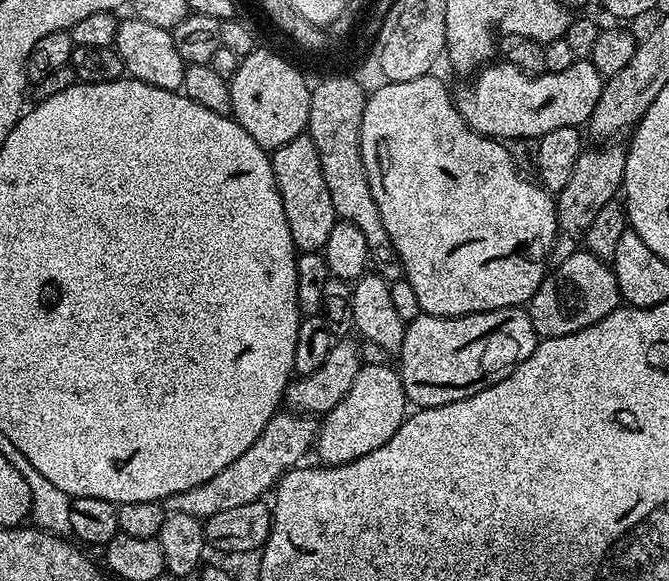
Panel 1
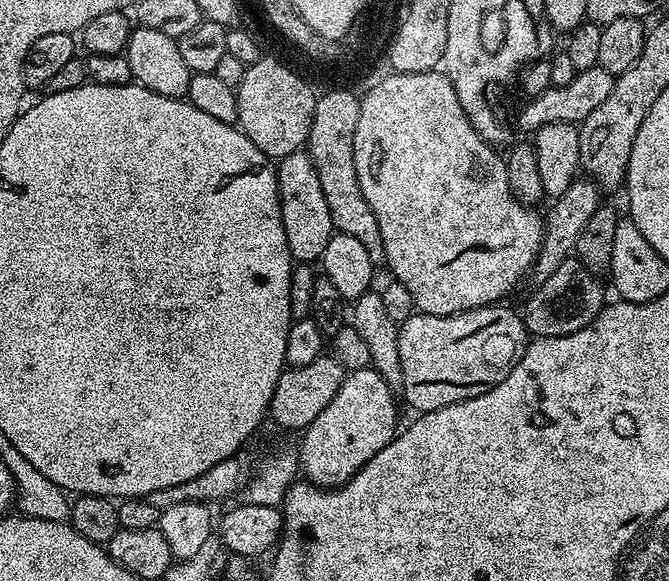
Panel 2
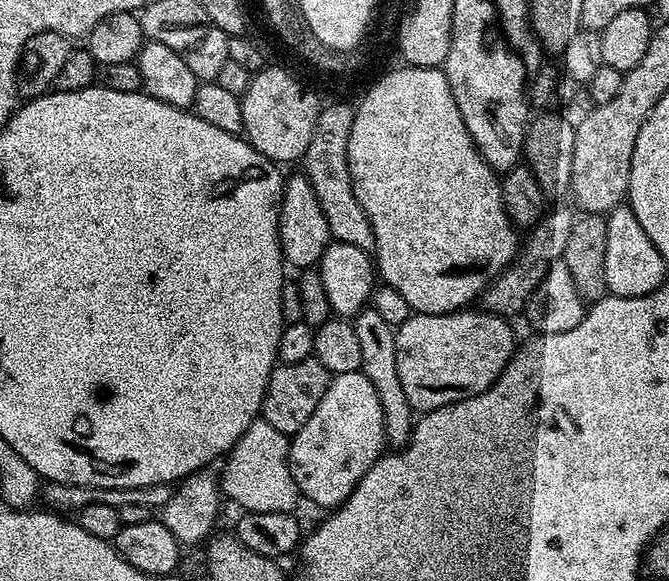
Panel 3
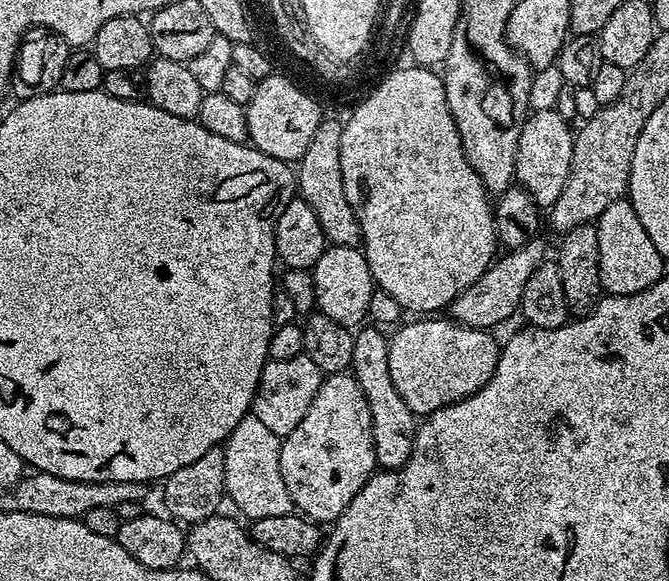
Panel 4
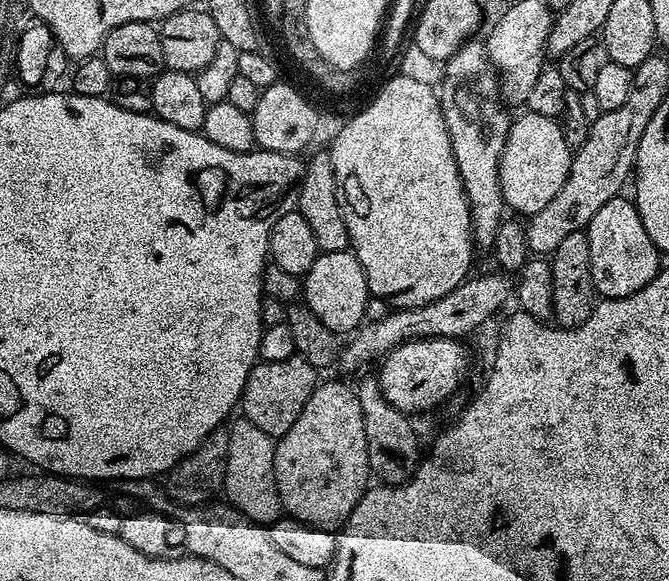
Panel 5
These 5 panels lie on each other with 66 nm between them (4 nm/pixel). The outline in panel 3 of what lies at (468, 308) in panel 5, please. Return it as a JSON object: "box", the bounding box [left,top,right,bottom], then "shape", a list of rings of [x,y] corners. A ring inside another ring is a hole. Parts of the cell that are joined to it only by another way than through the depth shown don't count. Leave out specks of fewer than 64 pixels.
{"box":[482,208,576,318],"shape":[[[556,208],[553,212],[551,209],[547,214],[541,216],[540,221],[531,228],[527,233],[528,241],[525,244],[523,241],[522,251],[516,259],[484,289],[482,308],[485,313],[505,318],[519,317],[523,313],[530,294],[534,294],[534,290],[538,290],[542,278],[546,278],[546,270],[550,270],[552,263],[563,257],[566,242],[570,238],[570,230],[576,221],[573,209],[569,208]]]}

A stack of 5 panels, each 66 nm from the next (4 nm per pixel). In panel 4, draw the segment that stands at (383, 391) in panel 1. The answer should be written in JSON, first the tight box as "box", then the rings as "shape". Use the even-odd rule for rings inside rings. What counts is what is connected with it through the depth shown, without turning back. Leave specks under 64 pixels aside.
{"box":[281,371,377,525],"shape":[[[347,371],[336,372],[332,375],[325,375],[322,386],[318,390],[318,394],[314,394],[314,402],[310,402],[310,410],[306,410],[306,418],[302,418],[302,422],[298,422],[298,426],[294,426],[294,430],[290,430],[288,436],[283,437],[281,444],[281,474],[282,480],[286,484],[290,498],[292,499],[292,507],[297,513],[303,514],[309,520],[321,525],[331,525],[346,510],[346,506],[350,506],[350,502],[354,498],[354,494],[358,494],[358,490],[362,490],[362,486],[377,471],[376,455],[374,454],[374,438],[372,437],[372,419],[370,418],[370,406],[366,406],[366,394],[362,390],[362,386],[358,386],[355,376]]]}

